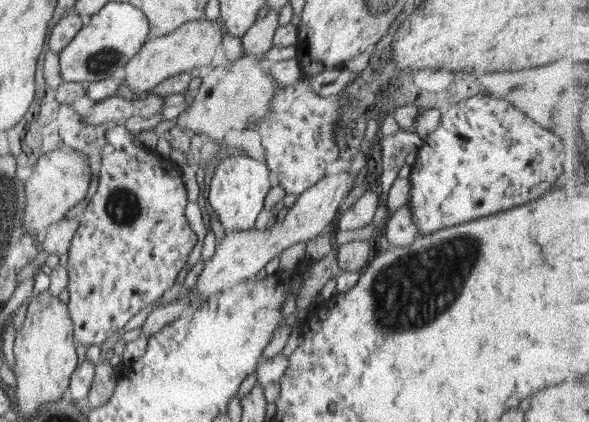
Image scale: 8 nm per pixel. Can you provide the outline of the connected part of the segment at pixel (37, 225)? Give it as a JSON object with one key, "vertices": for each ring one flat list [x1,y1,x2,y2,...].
{"vertices":[[55,149,39,157,33,173,24,182,27,199,22,227,27,234,45,232,52,224,62,220,75,204,86,198,91,184,91,169,88,165,87,157,79,151]]}

